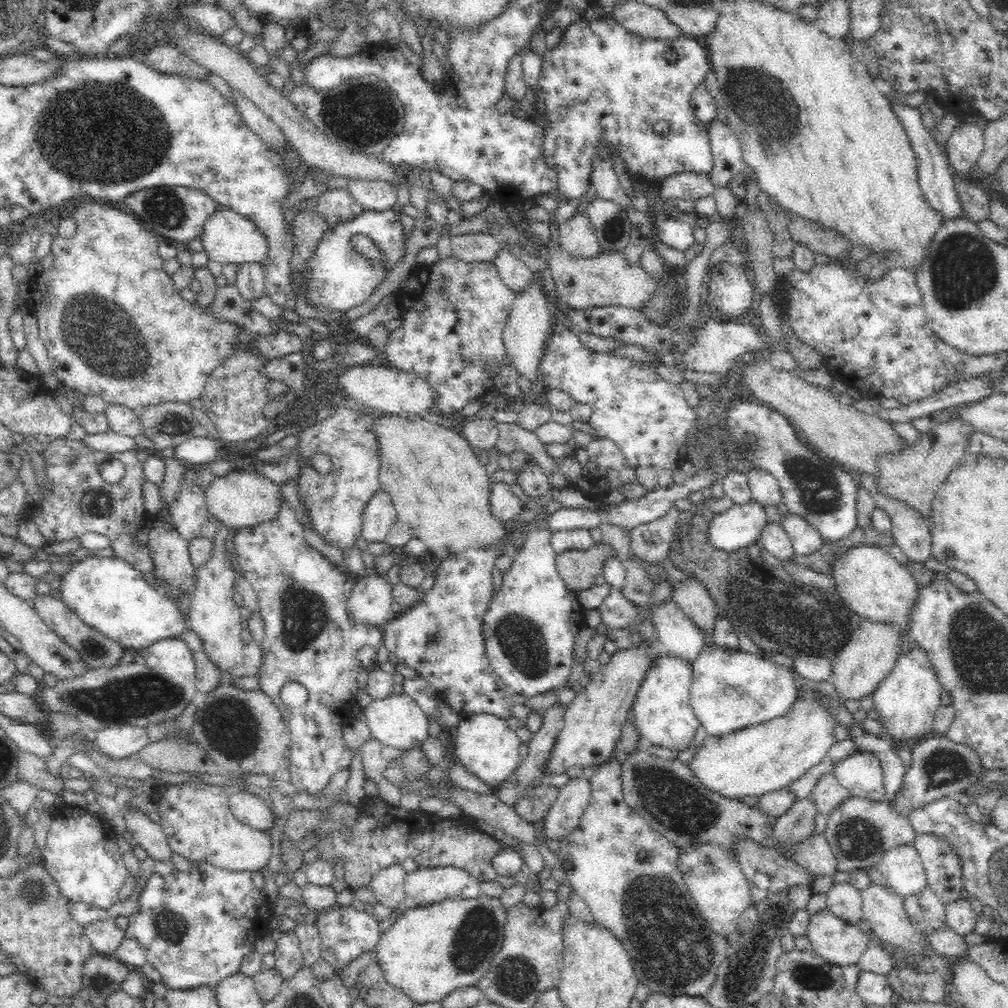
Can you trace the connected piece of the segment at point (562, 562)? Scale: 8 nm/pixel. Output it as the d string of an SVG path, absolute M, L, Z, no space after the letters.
M600 541L598 543L594 542L593 545L588 548L568 550L568 552L560 554L560 556L556 556L556 566L560 576L569 586L569 589L575 592L586 590L594 586L596 580L598 580L598 576L604 575L604 568L606 568L606 564L608 564L610 560L620 561L623 567L623 561L620 560L620 555L618 555L618 551L614 549L614 545Z

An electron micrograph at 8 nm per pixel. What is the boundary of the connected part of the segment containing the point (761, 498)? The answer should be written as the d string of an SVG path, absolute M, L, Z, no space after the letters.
M756 466L750 472L744 472L747 477L750 496L756 502L766 506L776 506L781 502L781 492L777 479L769 472Z

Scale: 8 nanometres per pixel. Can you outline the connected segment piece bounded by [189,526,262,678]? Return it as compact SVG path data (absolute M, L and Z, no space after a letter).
M221 526L214 538L214 558L206 568L198 570L198 590L194 594L189 608L191 610L190 627L200 640L201 652L208 664L211 664L219 674L228 674L231 678L255 676L261 663L261 643L253 640L244 644L240 633L240 622L243 614L239 602L234 602L231 594L231 576L234 575L232 565L224 552L224 542L232 530Z

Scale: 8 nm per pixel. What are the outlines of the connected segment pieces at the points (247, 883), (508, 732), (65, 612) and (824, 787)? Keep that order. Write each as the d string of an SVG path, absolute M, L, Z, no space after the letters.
M202 864L201 866L194 865L190 873L179 872L174 870L171 875L161 877L158 874L153 873L151 878L146 880L142 892L138 894L138 910L128 914L128 926L126 926L125 937L138 941L140 949L146 956L146 961L160 973L161 983L167 990L186 990L196 988L198 986L212 987L224 977L229 974L234 974L236 971L240 971L240 965L243 961L243 957L253 950L252 944L256 942L256 932L260 928L260 922L258 922L258 910L262 908L270 908L271 904L262 893L260 893L252 885L252 879L250 879L249 873L230 873L228 871L220 870L220 868L214 868L208 864Z
M484 713L467 714L458 723L457 730L454 754L460 760L460 764L476 776L477 780L494 791L514 774L521 761L518 748L522 742L505 719Z
M38 595L34 609L38 617L40 617L40 621L48 626L56 635L56 638L59 638L68 648L75 652L85 668L92 670L114 668L114 666L118 666L122 662L122 656L124 656L126 648L120 643L106 638L101 632L84 625L84 622L81 622L80 618L77 618L77 615L72 613L72 610L68 610L60 599L54 599L50 595Z
M828 774L818 783L818 786L812 790L812 797L817 804L819 814L828 816L838 811L846 800L852 800L854 793L844 787L836 775Z

